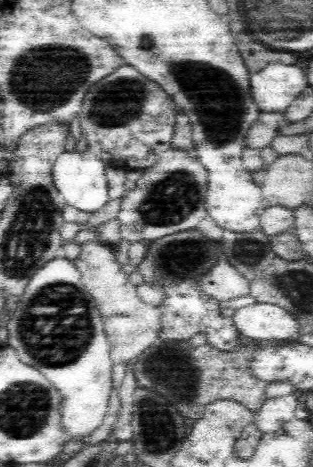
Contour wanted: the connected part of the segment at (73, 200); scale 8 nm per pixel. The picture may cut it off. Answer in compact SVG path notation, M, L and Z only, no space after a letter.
M90 151L64 153L54 167L54 185L56 185L56 191L60 193L60 197L64 199L64 205L74 207L86 215L100 213L110 203L106 167L96 157L92 157Z

